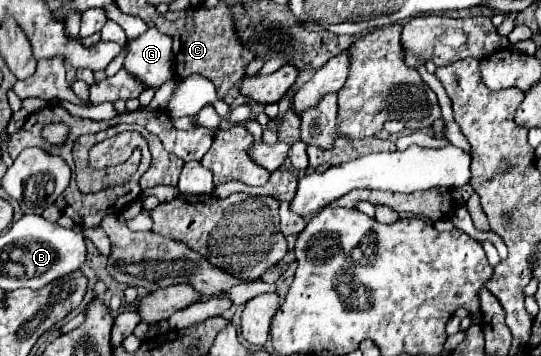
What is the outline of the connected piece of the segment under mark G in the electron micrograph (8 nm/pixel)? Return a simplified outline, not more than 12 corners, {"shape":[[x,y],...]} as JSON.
{"shape":[[155,26],[126,42],[124,68],[152,88],[174,76]]}

